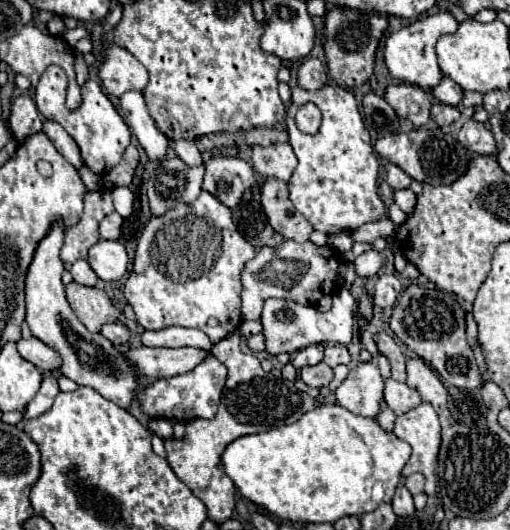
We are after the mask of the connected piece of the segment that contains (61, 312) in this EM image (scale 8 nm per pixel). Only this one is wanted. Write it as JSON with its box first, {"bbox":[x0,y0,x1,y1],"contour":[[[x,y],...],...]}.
{"bbox":[26,220,138,408],"contour":[[[54,220],[50,232],[38,242],[34,258],[28,266],[26,274],[26,322],[32,334],[54,348],[62,356],[62,374],[80,386],[90,386],[106,400],[118,404],[120,408],[128,408],[134,392],[138,390],[136,370],[128,366],[124,354],[112,346],[102,334],[92,334],[86,326],[74,316],[72,308],[66,302],[62,272],[64,262],[60,260],[60,248],[64,244],[64,224],[62,220]]]}

